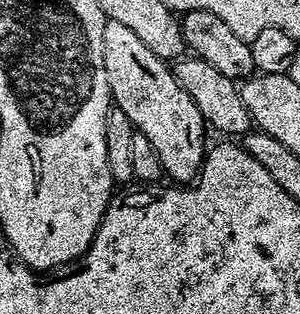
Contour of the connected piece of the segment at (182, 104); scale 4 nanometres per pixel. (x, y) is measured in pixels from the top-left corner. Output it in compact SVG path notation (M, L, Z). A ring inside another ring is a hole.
M108 20L103 37L103 55L105 56L105 76L109 80L111 101L125 116L129 116L136 131L153 144L153 152L163 165L164 175L172 178L175 184L194 183L199 167L205 157L203 130L205 123L197 104L189 100L189 92L181 88L172 67L162 58L158 58L125 24Z

